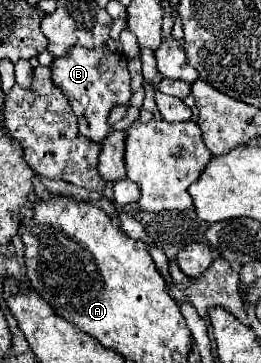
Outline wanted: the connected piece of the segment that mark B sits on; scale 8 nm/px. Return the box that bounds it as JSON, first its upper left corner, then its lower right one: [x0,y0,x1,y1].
[51,46,139,144]

